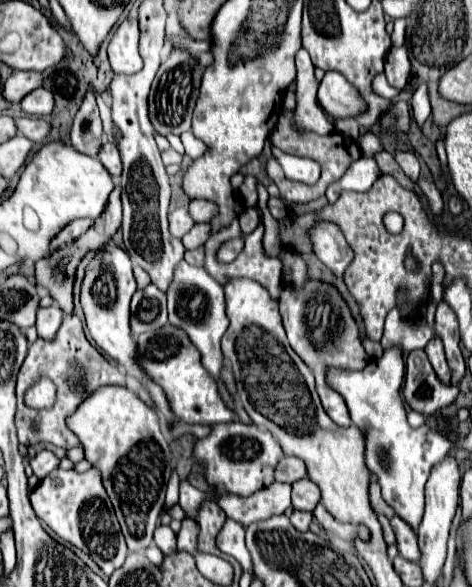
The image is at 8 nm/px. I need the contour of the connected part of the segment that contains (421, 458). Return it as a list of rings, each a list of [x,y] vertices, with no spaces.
[[[399,347],[385,349],[379,363],[373,359],[361,371],[327,367],[325,381],[331,389],[341,393],[349,409],[351,423],[363,431],[365,437],[365,465],[377,475],[381,495],[395,515],[399,515],[413,531],[417,531],[425,507],[425,483],[431,469],[441,463],[453,449],[453,441],[441,433],[431,431],[427,425],[411,429],[407,423],[405,403],[401,399],[401,385],[405,375],[403,351]]]

